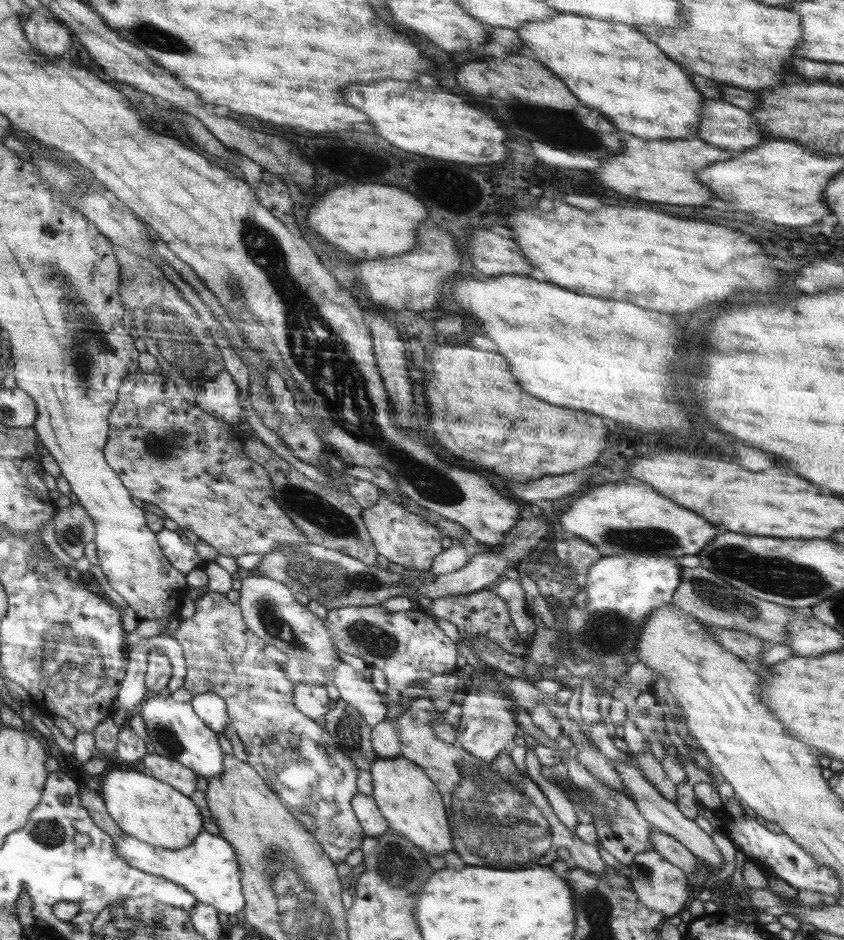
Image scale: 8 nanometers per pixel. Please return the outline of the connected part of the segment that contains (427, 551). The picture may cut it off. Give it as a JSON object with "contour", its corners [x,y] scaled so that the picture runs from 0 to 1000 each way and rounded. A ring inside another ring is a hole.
{"contour":[[[449,520],[449,524],[449,533],[443,538],[430,541],[429,547],[445,585],[461,598],[474,600],[480,605],[507,607],[515,594],[524,587],[524,567],[520,562],[498,548],[487,546],[479,538],[464,534],[453,520]]]}

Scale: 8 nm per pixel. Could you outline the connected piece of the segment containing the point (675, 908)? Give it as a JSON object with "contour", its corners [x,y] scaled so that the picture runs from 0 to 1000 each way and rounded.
{"contour":[[[775,903],[752,909],[751,915],[743,920],[743,933],[751,944],[752,951],[763,964],[790,972],[793,976],[803,973],[815,960],[815,941],[813,930],[800,919],[791,917]]]}

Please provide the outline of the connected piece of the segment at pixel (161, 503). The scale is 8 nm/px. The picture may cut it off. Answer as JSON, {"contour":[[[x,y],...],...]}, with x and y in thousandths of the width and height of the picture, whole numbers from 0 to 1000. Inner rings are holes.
{"contour":[[[166,395],[164,398],[156,398],[147,402],[146,409],[141,414],[139,430],[132,435],[130,440],[130,464],[128,464],[126,472],[126,488],[132,495],[133,500],[141,504],[141,509],[146,515],[155,521],[161,530],[169,532],[172,535],[182,536],[190,543],[194,543],[194,547],[201,553],[206,553],[212,557],[216,564],[227,564],[237,576],[245,577],[252,581],[259,589],[265,591],[281,593],[284,589],[320,589],[326,583],[335,581],[335,579],[357,579],[357,577],[366,577],[366,572],[347,556],[346,551],[339,547],[338,543],[323,531],[327,521],[323,520],[322,509],[319,507],[316,500],[313,500],[301,488],[296,489],[289,481],[287,481],[287,470],[282,469],[282,461],[273,457],[273,453],[264,447],[256,447],[256,444],[245,440],[238,433],[225,431],[222,424],[212,418],[207,406],[201,402],[197,402],[190,396],[171,397]]]}

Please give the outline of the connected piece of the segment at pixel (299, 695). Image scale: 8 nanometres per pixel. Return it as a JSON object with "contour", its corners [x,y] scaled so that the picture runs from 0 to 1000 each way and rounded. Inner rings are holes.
{"contour":[[[350,728],[347,732],[350,750],[354,755],[359,756],[365,764],[380,768],[395,748],[389,741],[385,730]]]}

